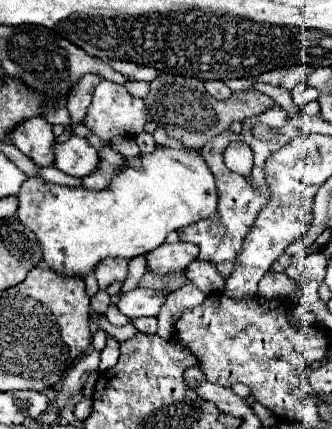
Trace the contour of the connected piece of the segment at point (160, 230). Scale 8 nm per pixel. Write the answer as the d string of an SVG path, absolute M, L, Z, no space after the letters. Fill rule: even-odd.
M159 148L153 154L145 154L141 162L143 162L141 170L127 164L115 176L115 180L107 190L87 190L83 186L67 188L49 184L43 178L29 178L27 184L23 184L19 192L17 216L23 222L23 226L27 226L35 234L41 246L41 260L51 270L65 276L87 276L105 258L131 260L135 256L145 256L157 246L161 246L171 230L179 230L215 212L217 208L215 178L207 168L205 160L201 158L201 152L191 148L183 150Z

